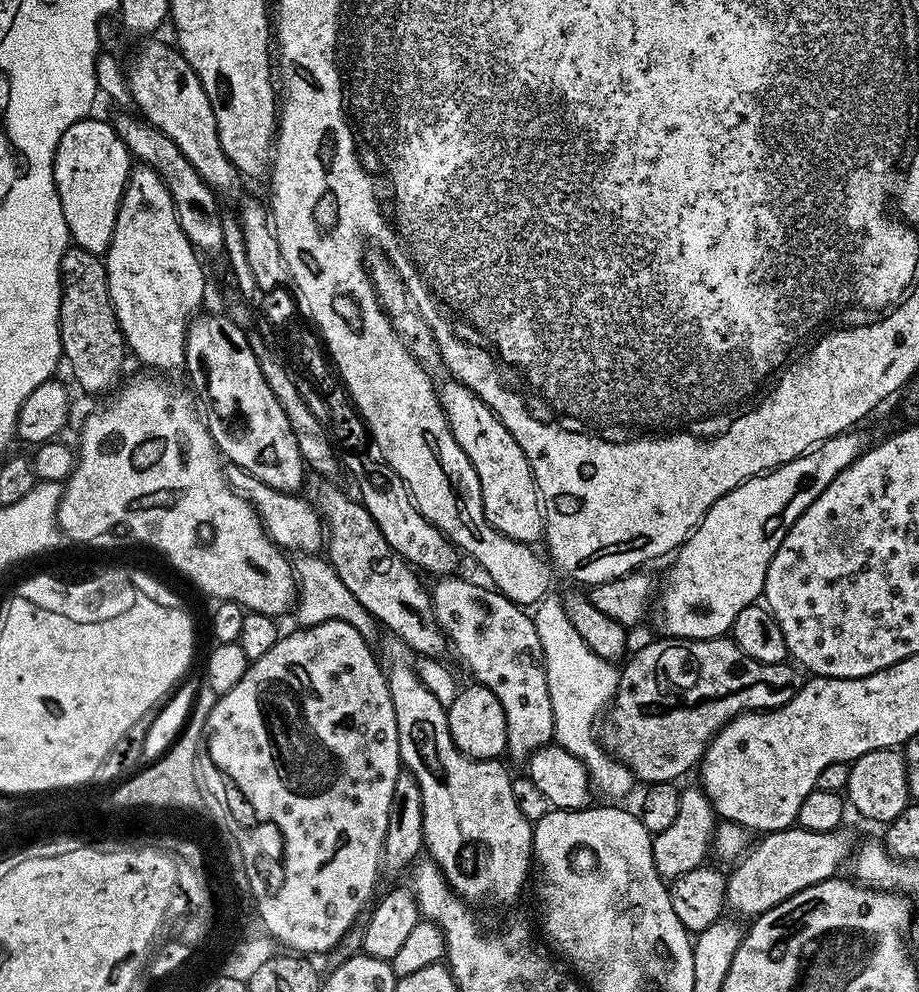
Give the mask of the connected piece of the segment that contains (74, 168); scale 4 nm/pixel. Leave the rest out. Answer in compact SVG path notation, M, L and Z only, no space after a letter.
M95 118L79 120L62 134L54 154L52 173L68 235L77 249L93 254L107 253L116 229L120 200L128 184L128 173L133 167L134 160L128 147L109 121L107 124Z

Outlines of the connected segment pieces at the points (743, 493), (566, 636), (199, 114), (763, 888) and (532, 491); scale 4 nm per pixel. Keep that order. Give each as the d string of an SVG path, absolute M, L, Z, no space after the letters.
M849 430L841 432L838 436L832 436L829 440L823 441L819 446L809 447L803 456L794 458L785 464L779 464L777 468L773 468L771 472L765 472L759 476L751 476L749 480L743 480L736 488L731 488L729 492L722 498L718 498L710 507L708 513L704 515L703 520L692 529L692 535L680 545L675 553L676 561L672 564L672 605L664 612L664 628L669 637L679 638L681 640L714 640L723 637L729 631L734 622L734 618L738 618L738 614L742 609L750 604L755 604L761 599L764 591L764 579L768 573L768 567L772 561L772 555L778 550L778 546L782 542L782 538L786 538L786 534L790 530L790 526L794 526L794 522L802 515L805 510L813 504L815 500L822 494L822 490L826 490L826 486L830 482L834 482L840 473L844 472L856 460L862 451L860 440L856 437L855 431Z
M554 592L544 595L536 610L533 610L532 617L544 654L544 672L547 675L557 743L583 761L599 791L601 789L616 796L626 793L636 782L632 772L620 761L611 758L601 743L596 742L593 734L585 730L601 708L605 709L615 697L619 671L611 661L601 659L589 649L578 630L566 618L561 596Z
M158 40L150 41L144 42L146 44L139 48L134 63L130 68L128 66L127 86L133 105L138 106L147 123L178 146L209 188L223 194L235 186L238 173L218 142L217 123L206 92L178 48Z
M793 826L783 828L781 832L769 832L761 835L760 840L751 845L739 860L736 868L727 873L727 907L741 912L747 918L755 918L766 910L786 902L794 894L806 890L823 880L833 879L836 872L849 859L853 851L852 836L841 826L831 832L815 832L812 829Z
M451 378L445 379L444 385L439 385L438 395L440 398L440 409L444 412L444 417L448 420L448 429L454 434L460 449L466 454L466 458L474 466L474 470L480 479L480 500L484 504L484 519L493 528L497 528L501 534L513 538L528 538L524 536L536 536L545 531L546 512L542 507L540 492L536 489L536 479L532 473L530 462L514 438L510 430L497 418L486 406L474 390L470 390L459 380Z

